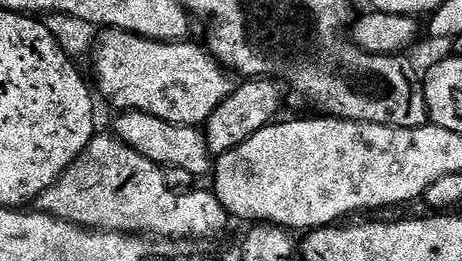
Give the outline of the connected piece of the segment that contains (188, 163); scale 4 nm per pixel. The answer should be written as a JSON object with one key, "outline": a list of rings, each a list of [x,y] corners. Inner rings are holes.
{"outline":[[[134,109],[116,114],[112,132],[123,143],[127,143],[139,155],[151,159],[151,163],[162,167],[182,168],[196,179],[208,178],[215,165],[214,154],[209,152],[205,142],[205,134],[195,125],[176,125],[163,119],[155,119],[155,115],[140,113]]]}

